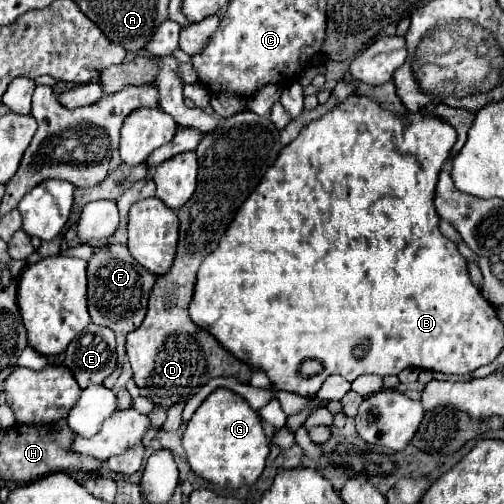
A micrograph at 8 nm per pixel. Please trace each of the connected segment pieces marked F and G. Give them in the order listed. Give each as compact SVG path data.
M110 244L106 248L98 248L88 262L88 312L94 324L102 324L116 334L116 358L118 368L124 366L124 342L126 334L136 330L148 308L148 298L152 294L156 276L142 268L122 244Z
M216 388L198 406L184 430L182 446L194 474L222 488L254 484L260 478L270 452L270 442L258 412L252 410L250 404L246 404L238 394L226 388Z

